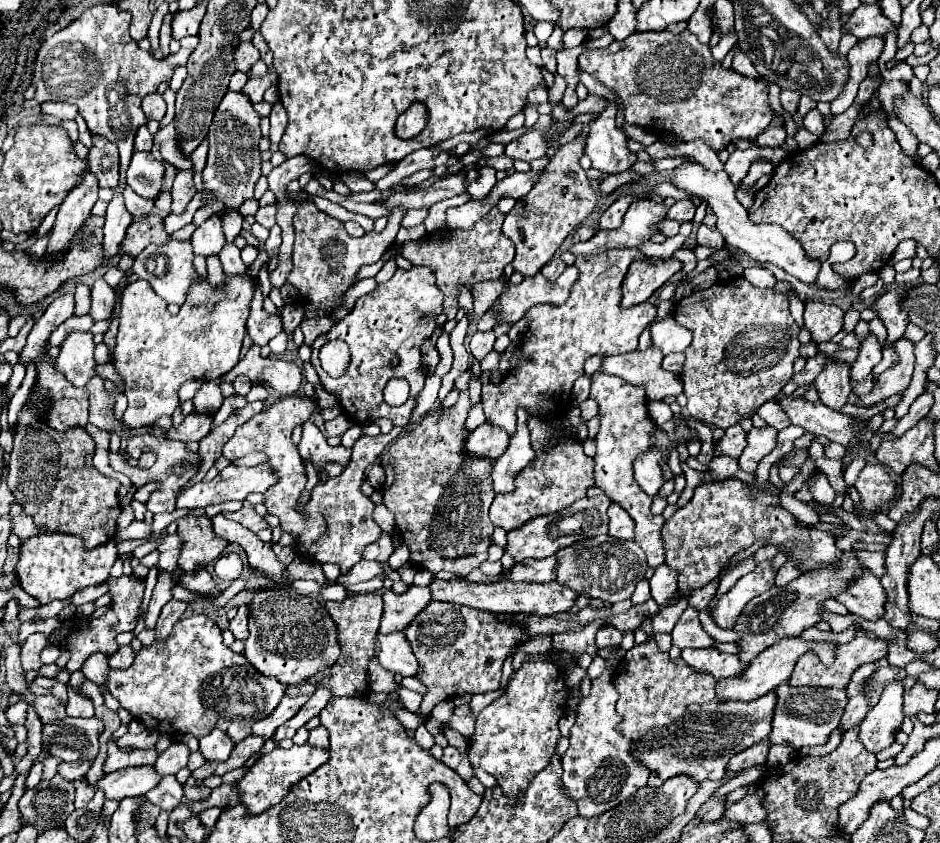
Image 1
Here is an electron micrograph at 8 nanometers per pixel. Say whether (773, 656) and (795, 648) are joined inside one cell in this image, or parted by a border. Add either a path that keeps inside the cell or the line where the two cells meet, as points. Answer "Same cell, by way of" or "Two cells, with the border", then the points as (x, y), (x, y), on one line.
Same cell, by way of (784, 647)

